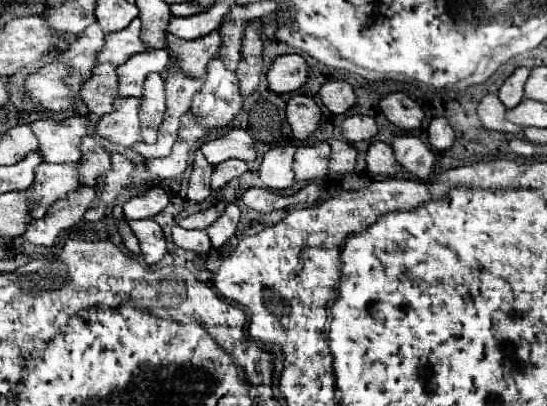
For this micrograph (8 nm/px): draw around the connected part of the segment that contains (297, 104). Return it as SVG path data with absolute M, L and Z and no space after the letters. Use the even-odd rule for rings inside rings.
M294 95L286 103L286 121L296 139L308 139L316 131L320 117L320 107L306 95Z

